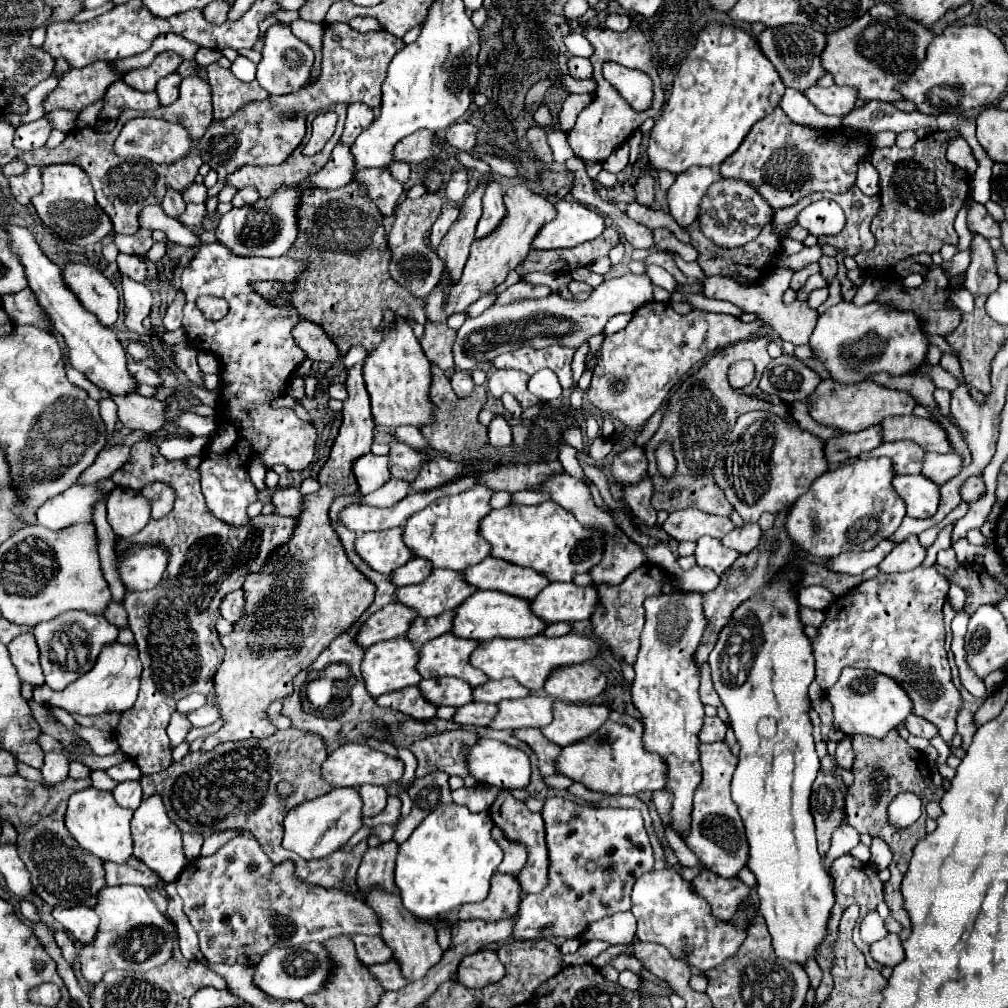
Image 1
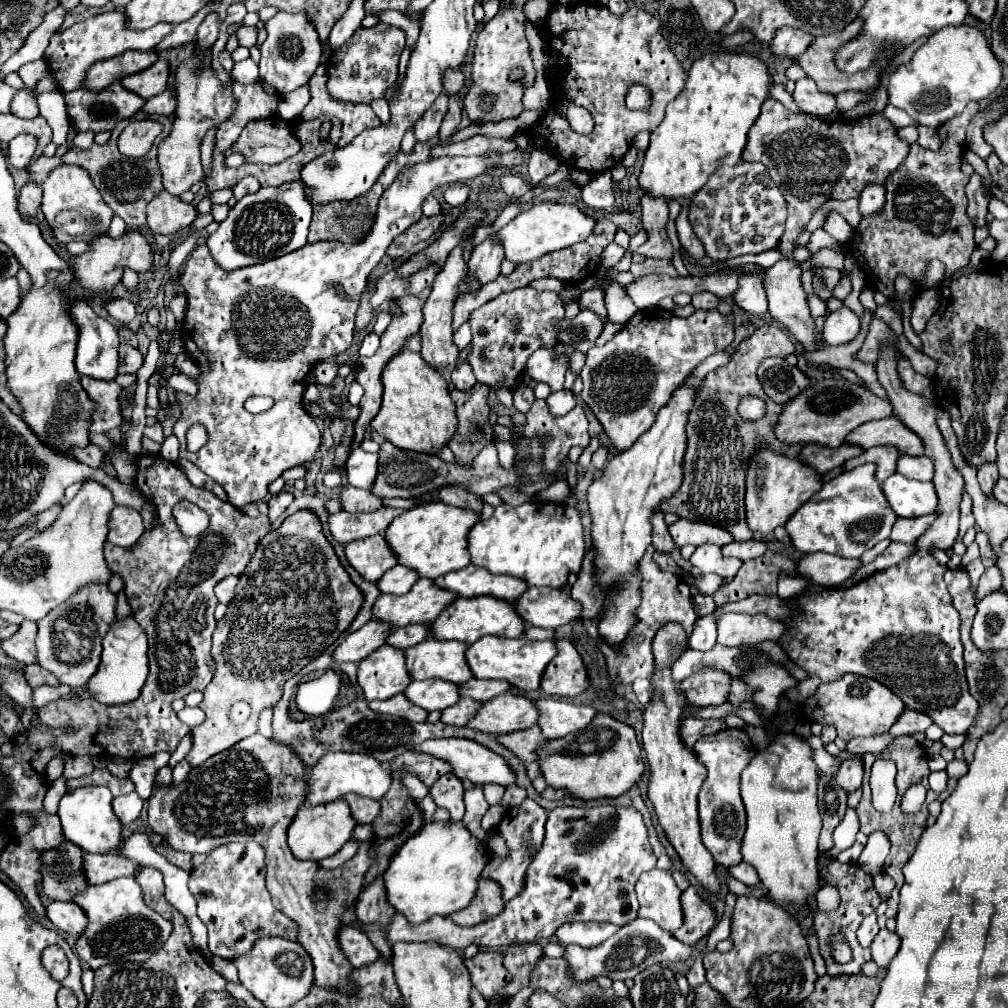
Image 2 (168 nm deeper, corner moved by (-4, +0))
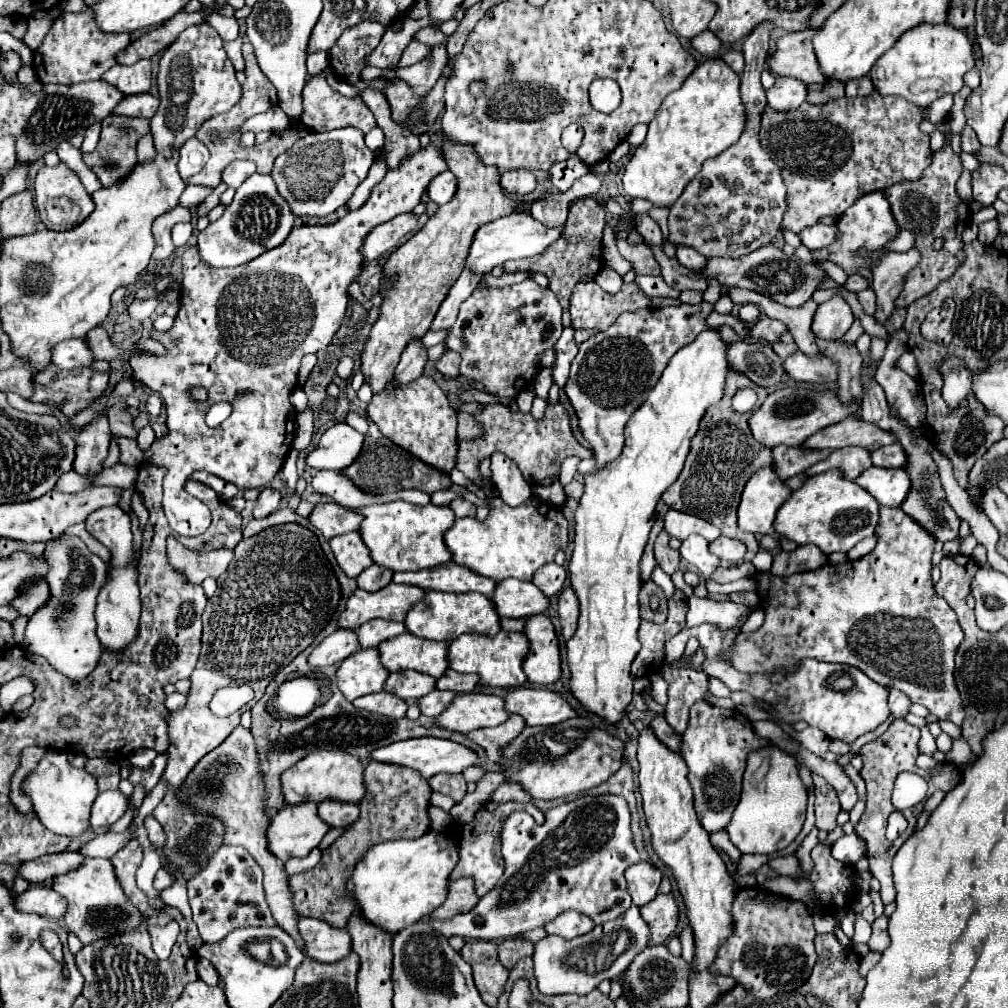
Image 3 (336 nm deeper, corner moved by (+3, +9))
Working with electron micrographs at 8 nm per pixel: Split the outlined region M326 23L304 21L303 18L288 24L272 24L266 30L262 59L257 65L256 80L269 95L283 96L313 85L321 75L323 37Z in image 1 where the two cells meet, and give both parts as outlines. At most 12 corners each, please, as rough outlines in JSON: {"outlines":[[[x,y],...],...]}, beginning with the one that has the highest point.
{"outlines":[[[298,18],[290,24],[315,54],[307,85],[321,75],[325,25]],[[288,24],[265,33],[257,82],[273,96],[309,80],[313,50]]]}

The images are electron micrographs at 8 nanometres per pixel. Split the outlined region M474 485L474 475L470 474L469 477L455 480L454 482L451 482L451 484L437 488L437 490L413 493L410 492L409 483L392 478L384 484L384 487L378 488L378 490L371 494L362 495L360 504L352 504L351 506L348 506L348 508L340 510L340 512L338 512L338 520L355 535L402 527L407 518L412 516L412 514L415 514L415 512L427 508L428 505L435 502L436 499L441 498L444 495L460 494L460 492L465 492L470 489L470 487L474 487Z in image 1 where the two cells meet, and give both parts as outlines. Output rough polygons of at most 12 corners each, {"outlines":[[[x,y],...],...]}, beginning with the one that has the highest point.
{"outlines":[[[474,475],[389,508],[352,504],[338,520],[355,535],[402,527],[444,495],[474,487]],[[392,478],[362,495],[360,504],[389,508],[409,493],[409,483]]]}

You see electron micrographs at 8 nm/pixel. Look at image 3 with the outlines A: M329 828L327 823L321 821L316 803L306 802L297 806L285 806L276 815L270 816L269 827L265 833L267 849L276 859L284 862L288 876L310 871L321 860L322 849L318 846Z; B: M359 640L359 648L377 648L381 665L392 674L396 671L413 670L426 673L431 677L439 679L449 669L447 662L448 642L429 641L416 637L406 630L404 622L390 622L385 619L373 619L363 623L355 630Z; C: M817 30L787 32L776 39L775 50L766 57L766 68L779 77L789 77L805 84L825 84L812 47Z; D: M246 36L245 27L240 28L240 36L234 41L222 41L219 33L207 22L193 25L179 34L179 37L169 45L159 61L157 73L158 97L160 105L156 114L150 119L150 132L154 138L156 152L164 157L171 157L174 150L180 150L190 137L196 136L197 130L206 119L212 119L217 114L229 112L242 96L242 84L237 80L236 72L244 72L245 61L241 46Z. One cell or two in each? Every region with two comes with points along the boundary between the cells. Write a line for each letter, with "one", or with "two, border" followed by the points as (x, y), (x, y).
A: two, border (317, 847), (315, 846), (305, 856), (291, 857), (284, 862)
B: two, border (406, 630), (391, 638), (386, 638), (375, 647)
C: one
D: two, border (224, 42), (224, 51), (236, 71)

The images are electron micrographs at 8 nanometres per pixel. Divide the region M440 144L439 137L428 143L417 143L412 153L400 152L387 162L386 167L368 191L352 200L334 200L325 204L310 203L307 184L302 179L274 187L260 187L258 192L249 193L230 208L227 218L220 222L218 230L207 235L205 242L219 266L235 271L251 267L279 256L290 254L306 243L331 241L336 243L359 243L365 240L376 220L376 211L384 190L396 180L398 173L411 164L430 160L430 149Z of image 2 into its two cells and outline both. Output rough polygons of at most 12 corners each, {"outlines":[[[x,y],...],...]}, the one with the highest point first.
{"outlines":[[[438,136],[387,162],[355,199],[314,204],[307,243],[359,243],[384,190],[404,167],[430,160]],[[302,179],[260,187],[205,242],[224,270],[307,243]]]}

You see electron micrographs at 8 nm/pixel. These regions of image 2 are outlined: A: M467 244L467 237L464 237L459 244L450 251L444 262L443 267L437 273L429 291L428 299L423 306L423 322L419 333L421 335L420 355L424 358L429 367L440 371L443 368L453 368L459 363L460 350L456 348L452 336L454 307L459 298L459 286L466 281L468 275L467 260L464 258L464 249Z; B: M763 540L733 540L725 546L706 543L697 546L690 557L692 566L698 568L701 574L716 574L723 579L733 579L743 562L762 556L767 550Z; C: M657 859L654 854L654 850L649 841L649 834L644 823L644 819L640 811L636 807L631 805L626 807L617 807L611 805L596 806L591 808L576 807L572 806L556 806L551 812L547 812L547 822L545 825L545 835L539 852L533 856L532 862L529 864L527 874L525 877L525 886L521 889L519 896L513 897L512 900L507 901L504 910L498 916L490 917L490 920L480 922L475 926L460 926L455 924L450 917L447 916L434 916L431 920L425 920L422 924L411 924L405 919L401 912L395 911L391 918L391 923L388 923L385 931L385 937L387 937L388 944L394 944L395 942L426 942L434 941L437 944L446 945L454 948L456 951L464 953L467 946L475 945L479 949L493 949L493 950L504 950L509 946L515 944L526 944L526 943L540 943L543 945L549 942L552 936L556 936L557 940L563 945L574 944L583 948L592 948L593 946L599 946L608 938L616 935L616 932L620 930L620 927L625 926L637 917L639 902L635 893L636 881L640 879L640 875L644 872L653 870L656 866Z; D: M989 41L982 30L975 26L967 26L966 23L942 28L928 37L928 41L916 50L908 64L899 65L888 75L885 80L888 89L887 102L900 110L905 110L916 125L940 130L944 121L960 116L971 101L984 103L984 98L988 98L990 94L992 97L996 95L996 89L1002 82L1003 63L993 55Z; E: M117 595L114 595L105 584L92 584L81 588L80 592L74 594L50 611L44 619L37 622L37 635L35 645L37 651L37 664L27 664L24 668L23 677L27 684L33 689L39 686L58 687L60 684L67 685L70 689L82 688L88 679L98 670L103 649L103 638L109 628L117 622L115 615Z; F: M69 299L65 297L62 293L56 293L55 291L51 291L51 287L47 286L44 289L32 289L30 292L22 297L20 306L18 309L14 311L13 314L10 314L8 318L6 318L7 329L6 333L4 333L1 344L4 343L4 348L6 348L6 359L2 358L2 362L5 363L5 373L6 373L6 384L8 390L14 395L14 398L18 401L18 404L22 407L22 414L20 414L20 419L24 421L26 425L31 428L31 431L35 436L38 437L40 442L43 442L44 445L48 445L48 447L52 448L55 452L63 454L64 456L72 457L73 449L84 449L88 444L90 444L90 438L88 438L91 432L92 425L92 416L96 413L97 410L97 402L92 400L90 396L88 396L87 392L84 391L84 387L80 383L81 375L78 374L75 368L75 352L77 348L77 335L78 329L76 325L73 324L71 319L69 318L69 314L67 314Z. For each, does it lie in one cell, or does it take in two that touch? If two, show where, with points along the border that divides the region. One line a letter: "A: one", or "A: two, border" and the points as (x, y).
A: one
B: two, border (721, 547), (720, 549), (725, 555), (738, 558), (742, 562)
C: two, border (620, 926), (617, 923), (605, 920), (577, 920), (564, 923), (555, 932), (555, 935)
D: one
E: two, border (37, 663), (47, 669), (60, 683)
F: one

